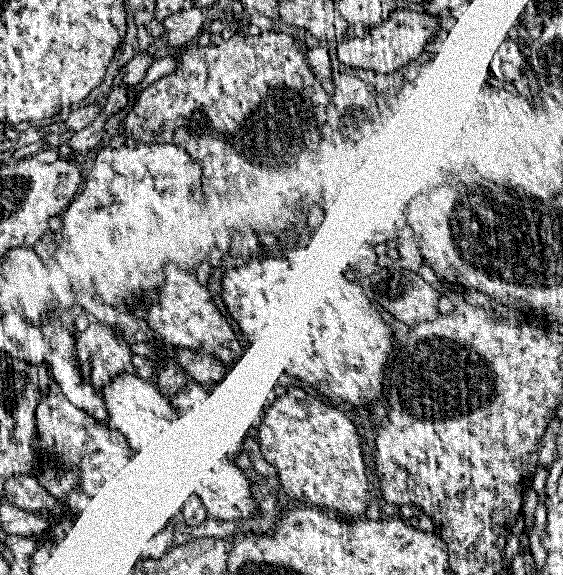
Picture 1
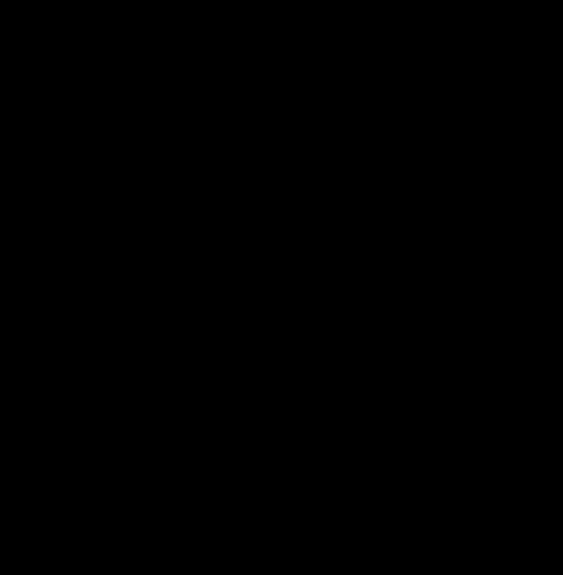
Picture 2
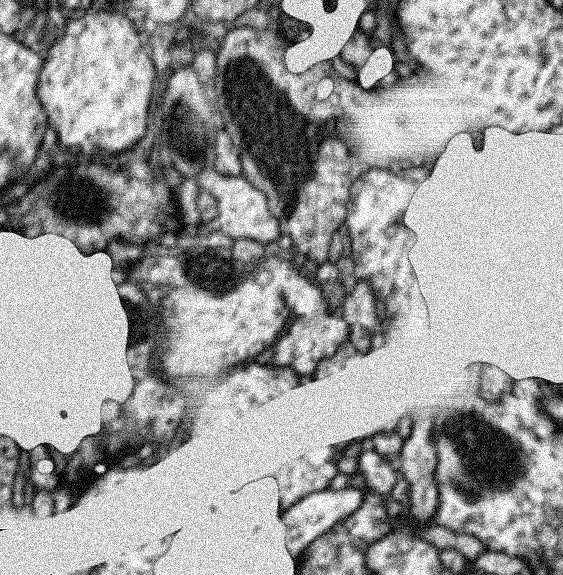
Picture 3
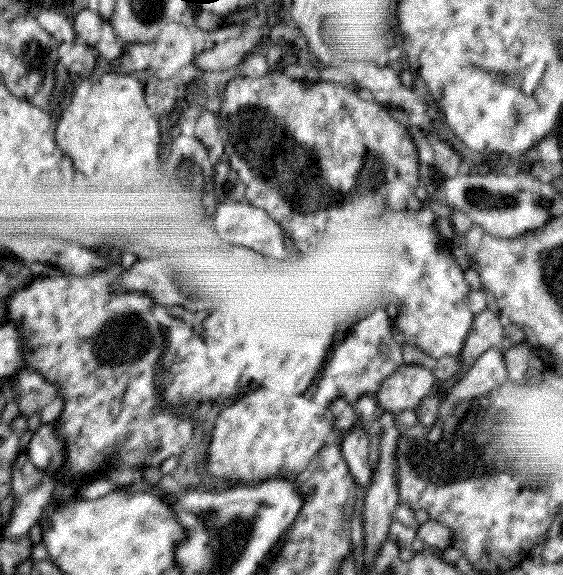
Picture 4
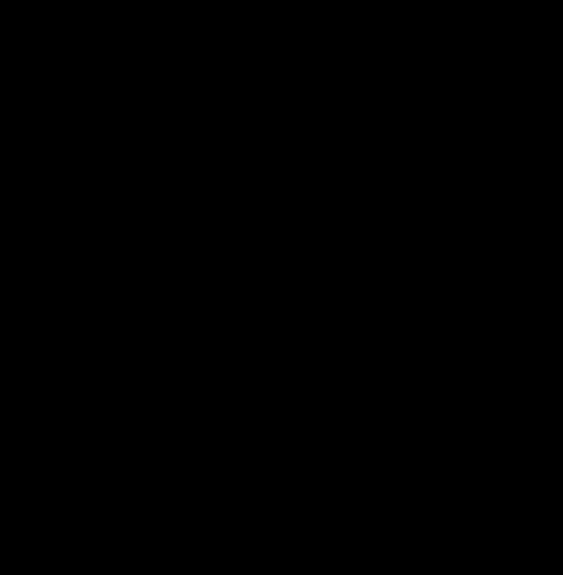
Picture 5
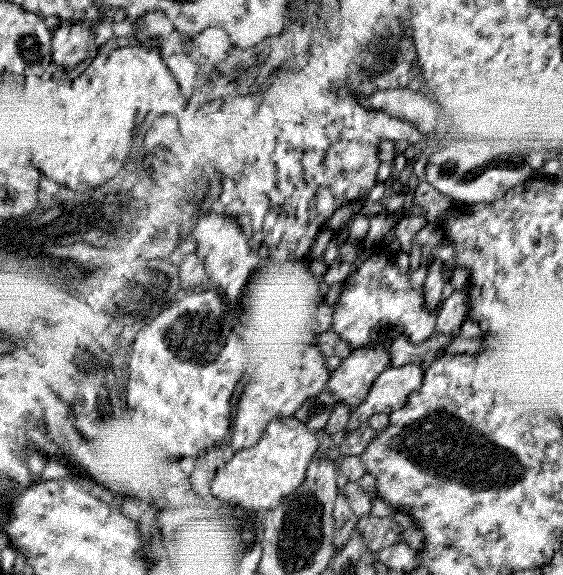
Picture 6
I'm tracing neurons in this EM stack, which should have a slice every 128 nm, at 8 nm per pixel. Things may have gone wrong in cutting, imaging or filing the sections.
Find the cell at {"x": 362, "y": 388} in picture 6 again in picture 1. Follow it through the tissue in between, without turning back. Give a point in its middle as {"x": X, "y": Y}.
{"x": 208, "y": 371}

